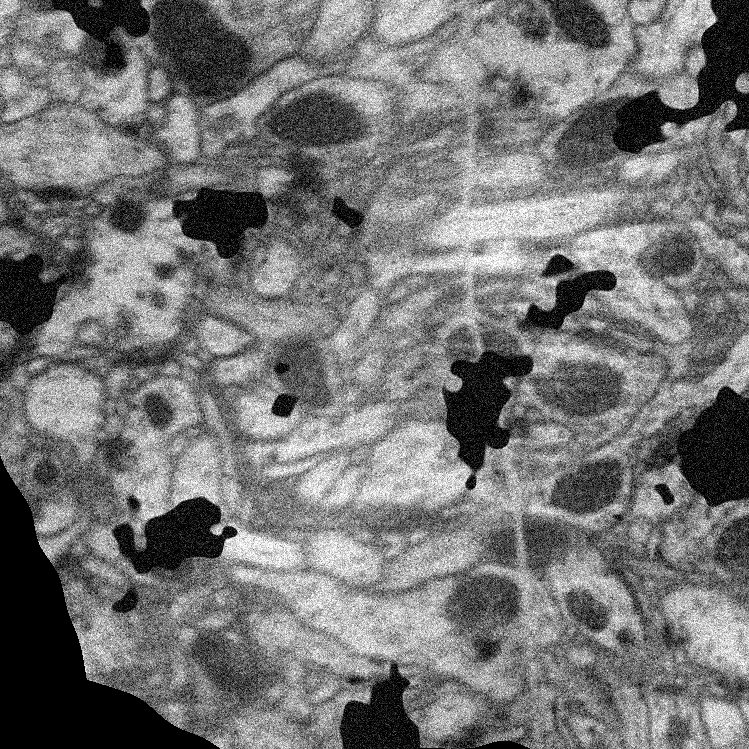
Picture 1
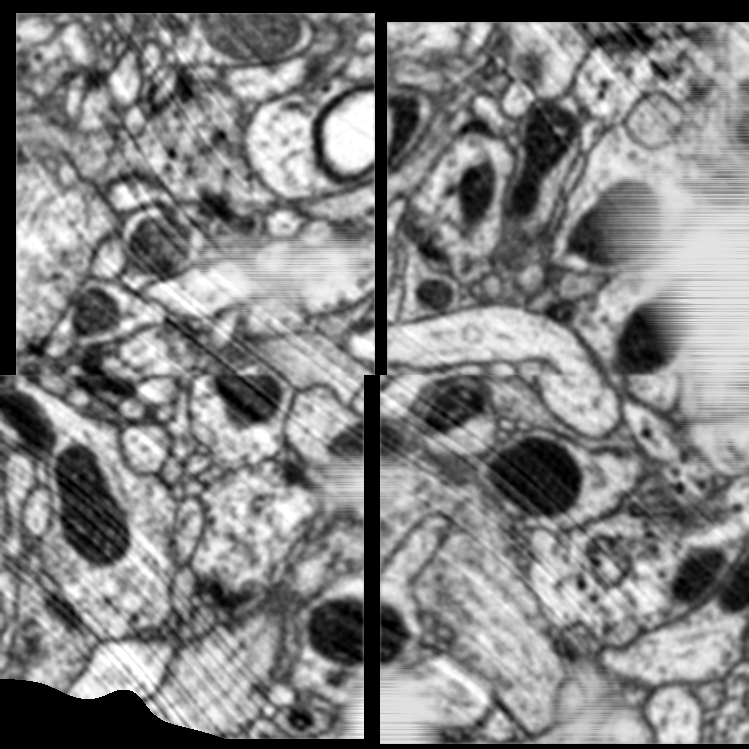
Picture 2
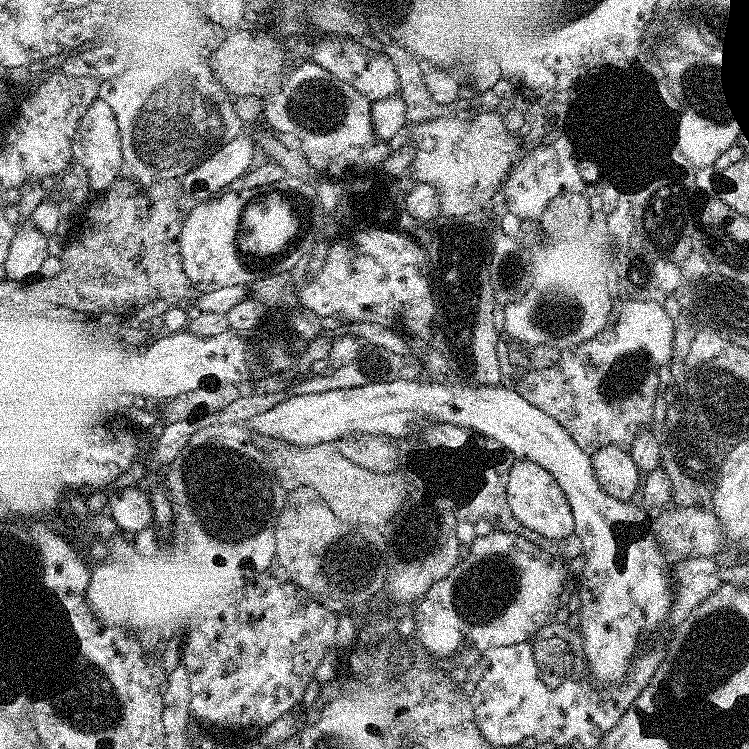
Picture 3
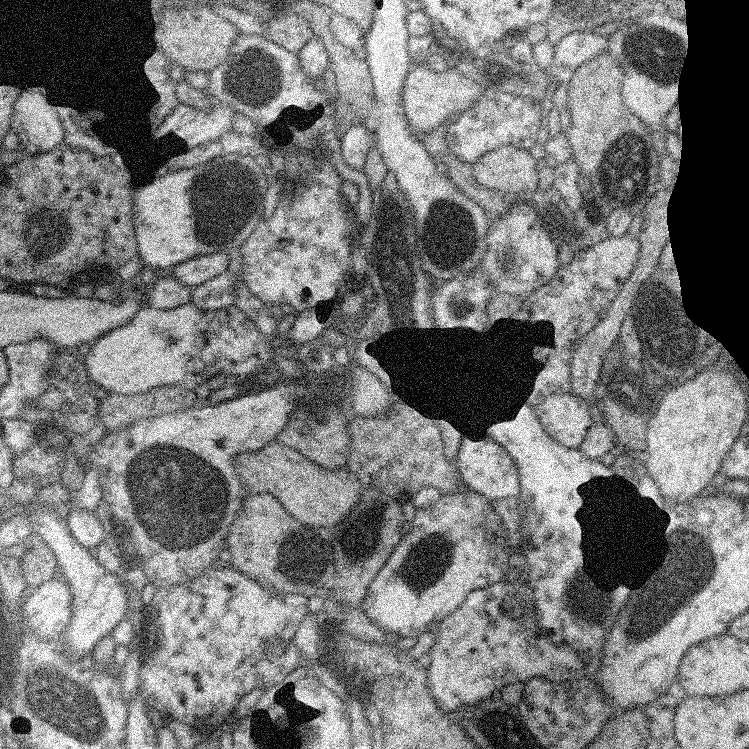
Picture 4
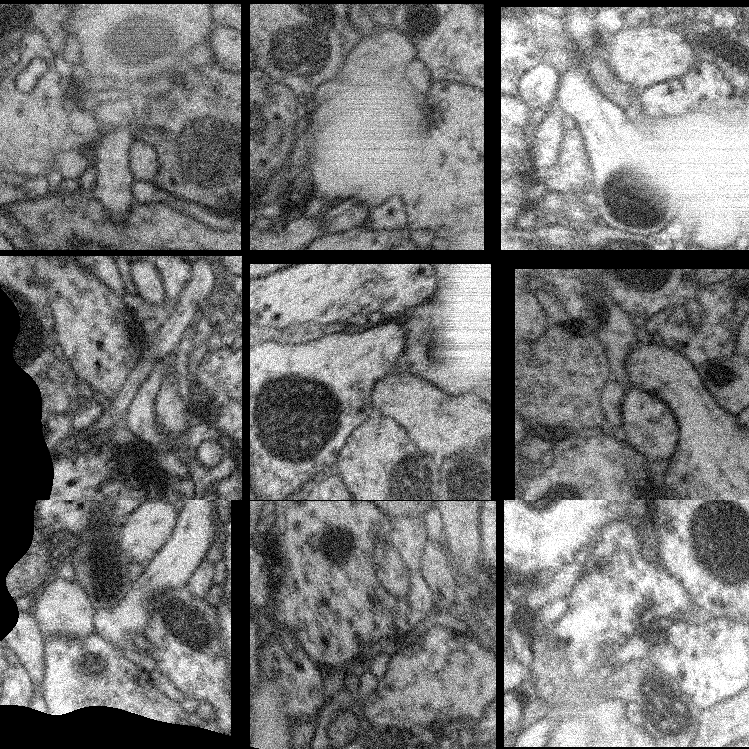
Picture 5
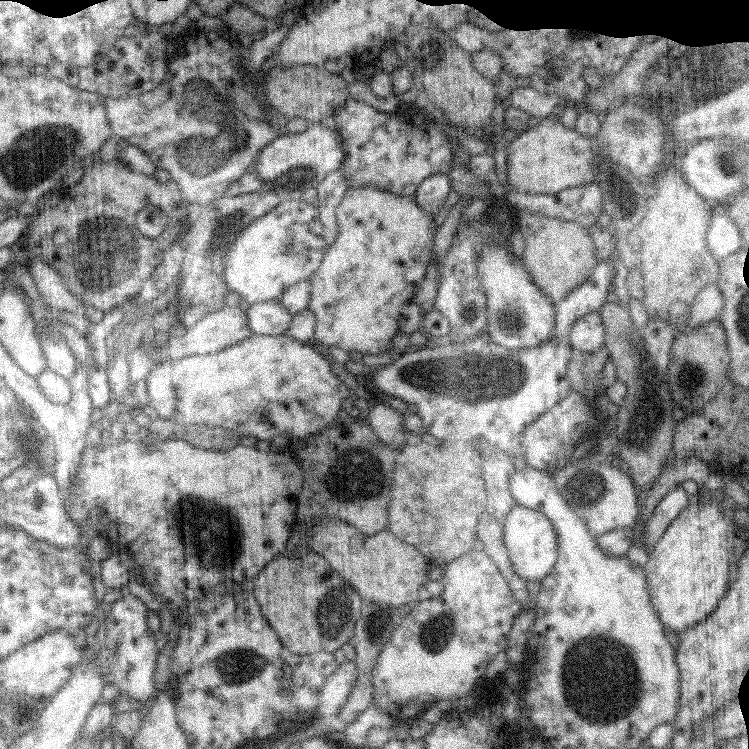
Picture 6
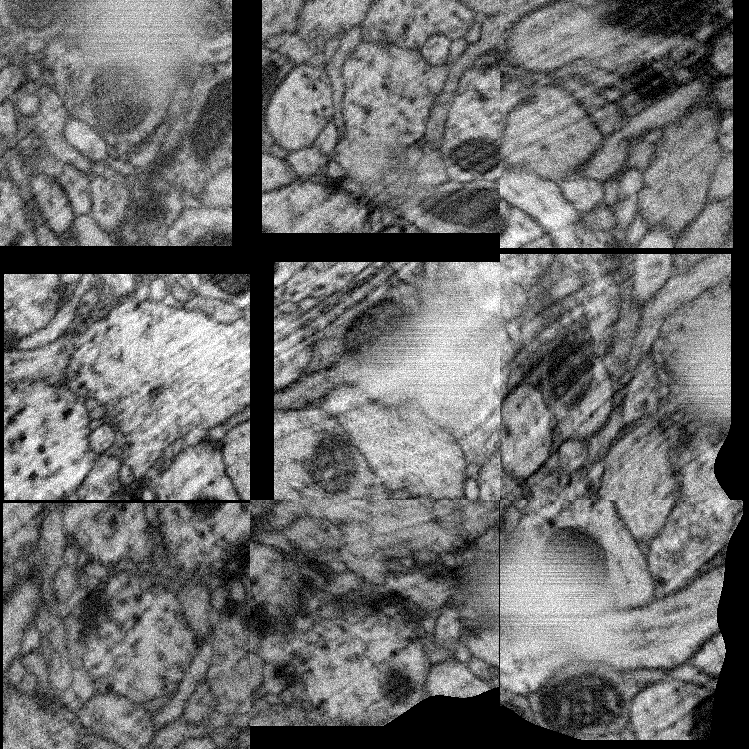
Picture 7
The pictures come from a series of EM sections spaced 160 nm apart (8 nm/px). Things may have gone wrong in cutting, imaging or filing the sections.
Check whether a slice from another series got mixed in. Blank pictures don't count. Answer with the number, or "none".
1

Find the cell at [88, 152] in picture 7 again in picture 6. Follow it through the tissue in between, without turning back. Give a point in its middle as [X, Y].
[53, 289]

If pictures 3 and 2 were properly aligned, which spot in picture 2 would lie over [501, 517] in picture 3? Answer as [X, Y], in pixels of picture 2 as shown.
[537, 414]

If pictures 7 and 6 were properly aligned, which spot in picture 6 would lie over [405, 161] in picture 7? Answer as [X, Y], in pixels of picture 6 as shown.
[392, 318]

